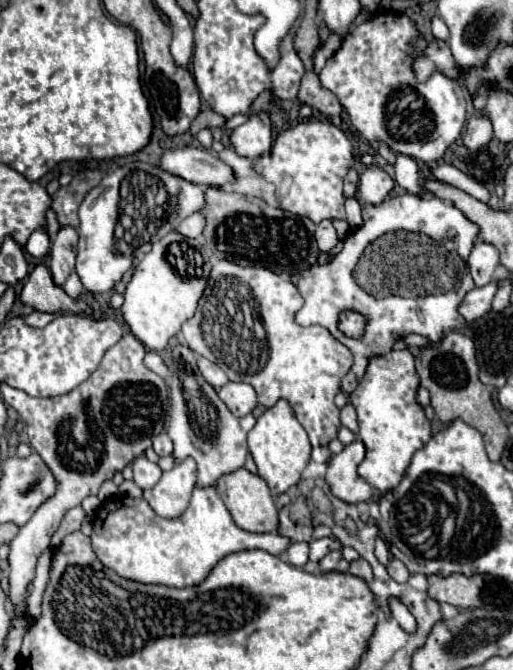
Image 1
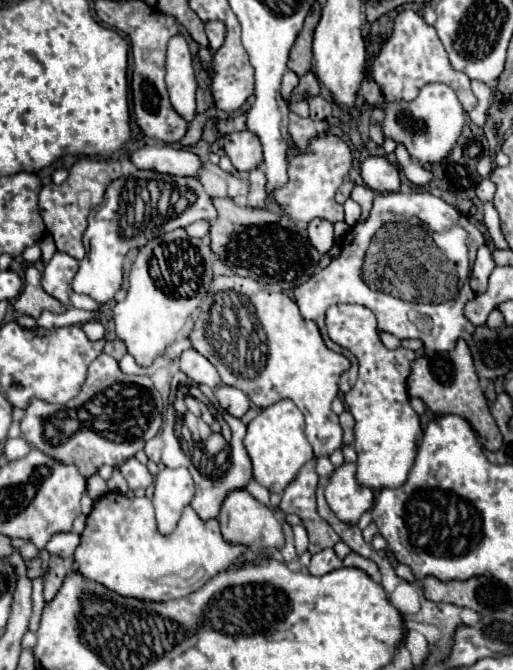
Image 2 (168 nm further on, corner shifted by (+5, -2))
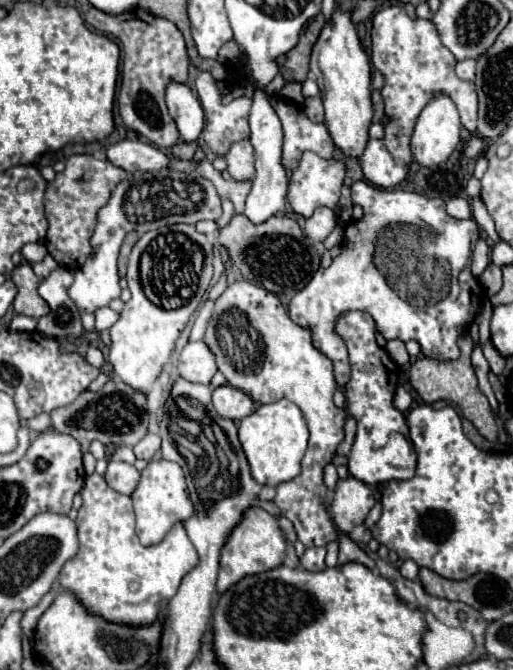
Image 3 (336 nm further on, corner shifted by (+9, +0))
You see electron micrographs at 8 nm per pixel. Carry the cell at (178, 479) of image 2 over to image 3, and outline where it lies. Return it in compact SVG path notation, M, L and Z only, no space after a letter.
M164 458L148 462L148 466L140 472L140 482L130 498L136 512L136 534L144 546L154 546L162 542L162 538L176 522L186 522L194 514L194 506L188 496L186 478L180 464Z

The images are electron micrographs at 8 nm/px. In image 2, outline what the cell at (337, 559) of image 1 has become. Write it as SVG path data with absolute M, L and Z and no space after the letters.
M326 548L318 554L314 554L312 562L308 566L310 574L314 574L314 576L322 576L322 574L328 574L328 572L338 570L338 568L342 568L342 560L336 556L336 552L332 548Z

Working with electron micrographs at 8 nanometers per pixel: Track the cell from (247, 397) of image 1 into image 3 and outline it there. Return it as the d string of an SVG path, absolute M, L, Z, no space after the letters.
M228 384L212 392L212 404L222 418L230 418L230 420L242 420L254 412L252 398Z

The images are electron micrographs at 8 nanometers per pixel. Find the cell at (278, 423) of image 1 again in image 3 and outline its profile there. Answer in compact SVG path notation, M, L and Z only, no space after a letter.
M278 400L256 408L250 416L240 420L238 436L252 470L252 478L258 484L278 486L280 482L288 482L300 474L300 462L308 442L308 428L300 408L290 400Z

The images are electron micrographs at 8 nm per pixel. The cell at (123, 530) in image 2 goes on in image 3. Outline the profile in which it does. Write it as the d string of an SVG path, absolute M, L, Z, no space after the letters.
M94 472L86 478L84 488L80 490L82 496L82 508L78 510L78 540L80 540L80 550L78 554L68 560L58 576L58 584L72 592L78 602L88 610L88 614L96 614L104 618L106 622L112 624L124 624L124 626L150 626L152 622L158 620L162 614L164 606L168 600L176 594L180 580L188 570L192 570L198 564L198 554L186 536L184 526L178 522L166 538L156 544L156 546L142 546L136 532L134 532L134 510L132 510L132 500L130 496L124 496L112 488L106 486L106 480Z

